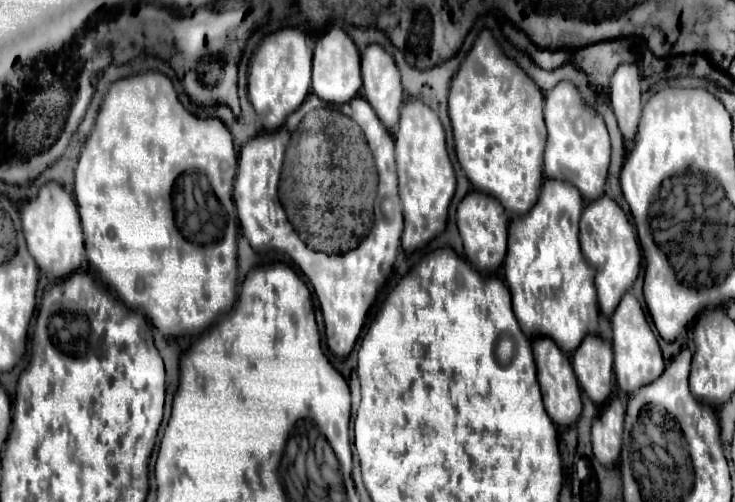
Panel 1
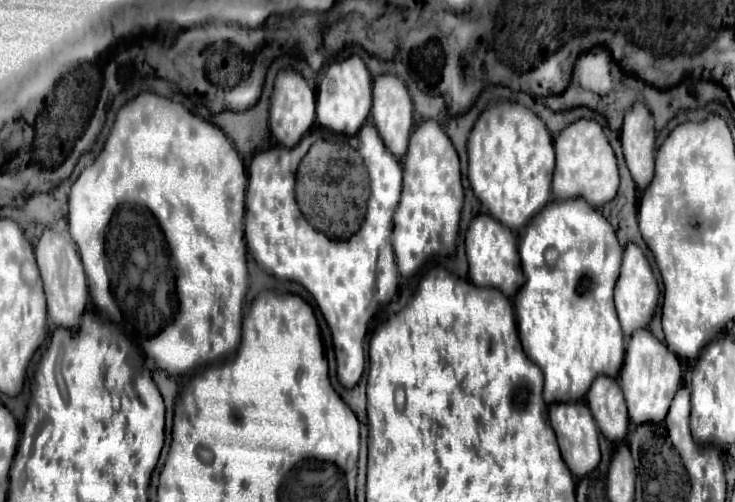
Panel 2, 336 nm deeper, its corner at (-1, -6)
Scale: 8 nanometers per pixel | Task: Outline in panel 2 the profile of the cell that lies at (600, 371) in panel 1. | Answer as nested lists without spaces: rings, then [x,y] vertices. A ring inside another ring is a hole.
[[[598,376],[586,394],[586,404],[598,428],[610,442],[624,440],[628,432],[628,412],[622,388],[616,378]]]

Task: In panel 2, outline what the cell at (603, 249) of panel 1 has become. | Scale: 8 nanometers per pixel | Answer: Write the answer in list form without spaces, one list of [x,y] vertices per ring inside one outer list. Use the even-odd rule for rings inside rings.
[[[628,242],[626,248],[624,248],[622,268],[620,268],[616,288],[614,288],[614,304],[616,304],[620,326],[622,326],[622,332],[624,332],[626,338],[630,336],[630,332],[648,326],[648,322],[654,314],[654,308],[658,304],[658,282],[652,274],[652,266],[634,242]]]

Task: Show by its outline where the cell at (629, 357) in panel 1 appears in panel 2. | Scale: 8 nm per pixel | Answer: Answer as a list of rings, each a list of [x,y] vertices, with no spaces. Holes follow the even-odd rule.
[[[640,328],[628,338],[626,356],[618,374],[618,384],[626,396],[630,420],[642,424],[646,420],[662,422],[670,408],[670,402],[682,382],[682,370],[678,358],[648,330]]]

